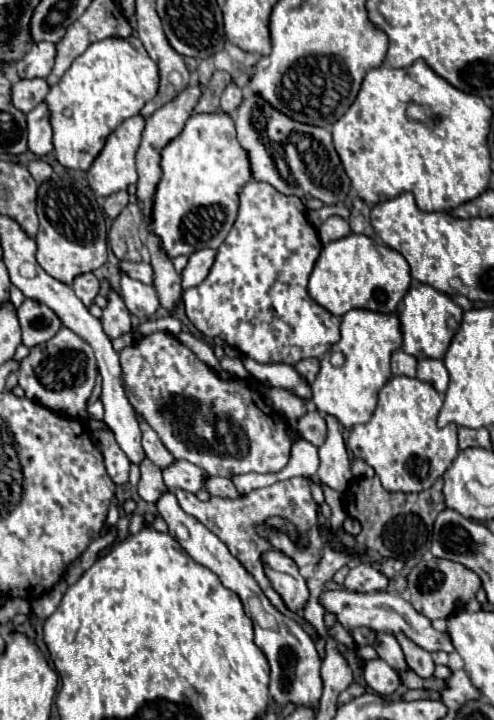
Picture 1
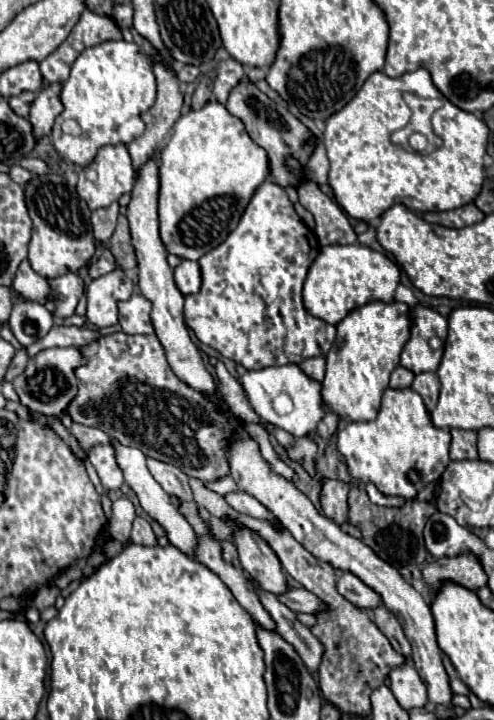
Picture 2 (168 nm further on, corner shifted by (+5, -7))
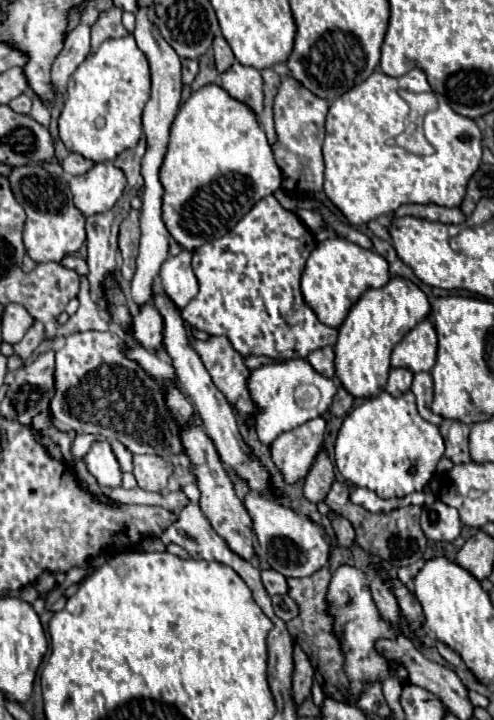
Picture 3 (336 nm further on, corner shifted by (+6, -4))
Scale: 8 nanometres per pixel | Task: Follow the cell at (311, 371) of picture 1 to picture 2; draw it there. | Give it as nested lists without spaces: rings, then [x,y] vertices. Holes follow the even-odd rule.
[[[311,357],[301,363],[301,369],[315,381],[323,381],[325,377],[325,357]]]

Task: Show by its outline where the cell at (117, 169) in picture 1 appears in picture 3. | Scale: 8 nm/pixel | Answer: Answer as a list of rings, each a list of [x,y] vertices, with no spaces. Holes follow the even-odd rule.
[[[110,160],[94,164],[86,174],[70,180],[74,204],[84,216],[110,210],[124,192],[124,172]]]

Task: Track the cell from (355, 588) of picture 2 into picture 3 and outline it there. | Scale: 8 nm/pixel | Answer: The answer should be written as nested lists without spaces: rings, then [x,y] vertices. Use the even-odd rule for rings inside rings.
[[[340,566],[328,586],[330,612],[336,618],[334,630],[346,652],[346,674],[350,680],[350,692],[360,694],[364,680],[384,680],[388,676],[388,662],[374,652],[374,642],[378,638],[394,638],[396,632],[388,630],[388,624],[380,618],[378,608],[370,594],[368,576],[354,566]]]

